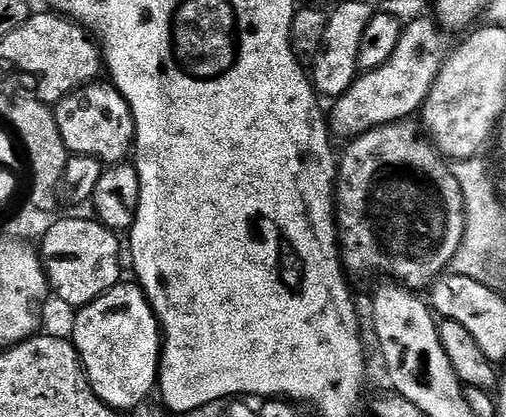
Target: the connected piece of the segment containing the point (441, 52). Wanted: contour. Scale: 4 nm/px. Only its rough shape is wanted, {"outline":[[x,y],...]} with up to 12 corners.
{"outline":[[408,23],[388,62],[333,102],[348,141],[419,112],[450,48]]}

